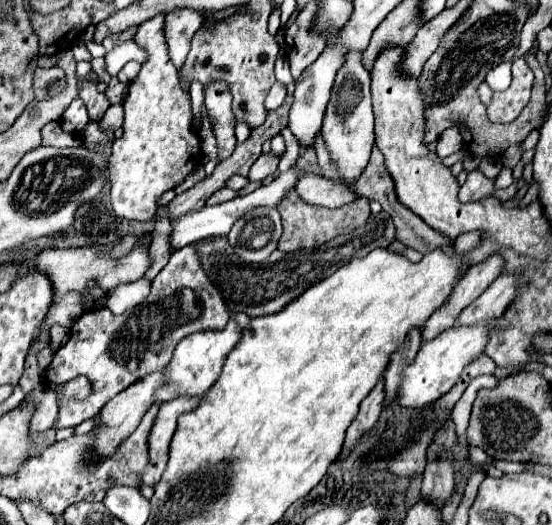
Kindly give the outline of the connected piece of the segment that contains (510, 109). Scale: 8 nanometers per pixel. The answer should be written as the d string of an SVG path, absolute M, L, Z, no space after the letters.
M527 53L517 57L511 65L513 71L513 83L507 91L495 93L491 105L487 107L487 115L493 123L509 123L515 121L515 117L523 111L523 107L529 103L531 85L533 85L533 73L525 63Z

